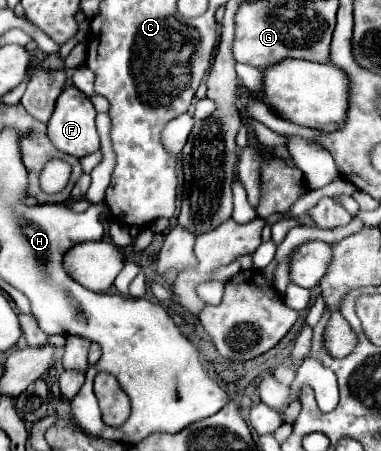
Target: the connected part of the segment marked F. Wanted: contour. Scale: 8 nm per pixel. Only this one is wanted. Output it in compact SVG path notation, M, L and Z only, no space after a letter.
M67 86L57 98L55 112L49 120L49 140L55 144L57 150L77 156L77 158L83 158L99 150L99 134L95 128L95 108L91 100L75 86Z

